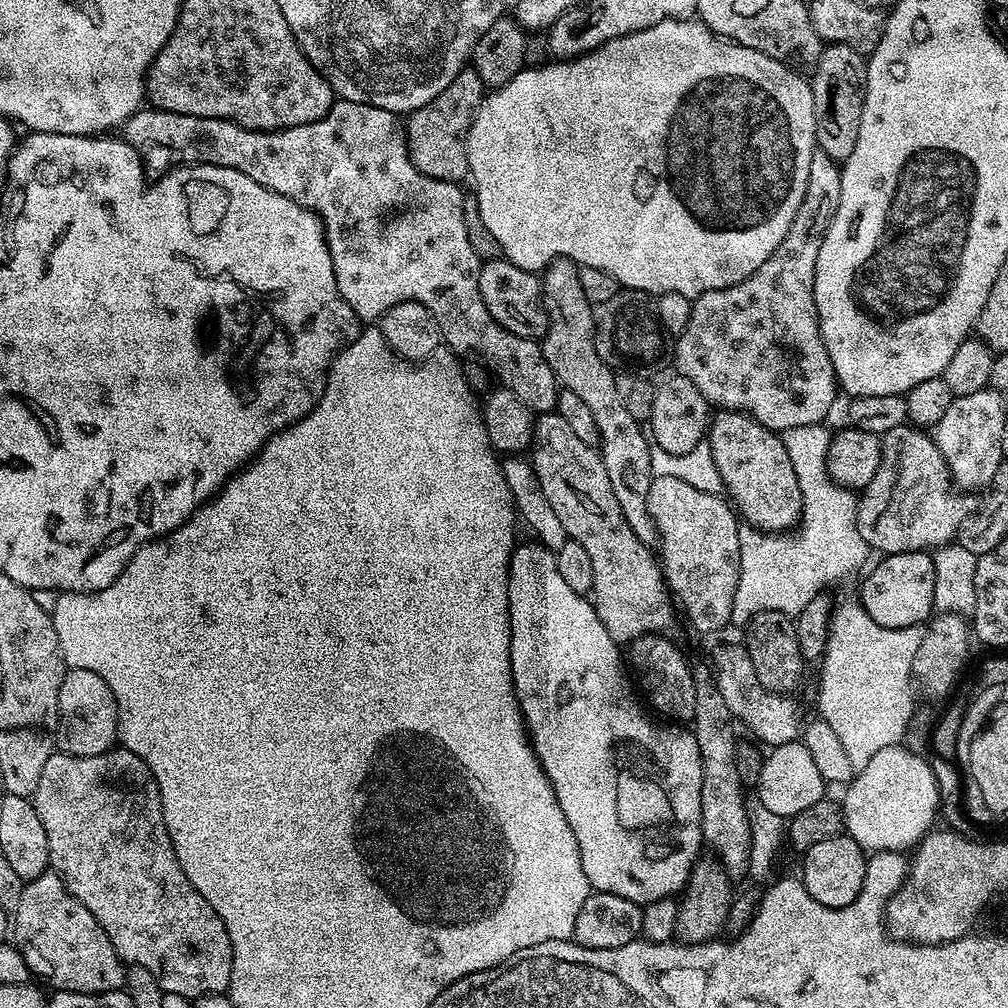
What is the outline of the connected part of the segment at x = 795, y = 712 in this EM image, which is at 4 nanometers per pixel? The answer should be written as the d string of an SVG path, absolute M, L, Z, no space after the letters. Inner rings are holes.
M724 642L712 650L710 666L716 678L718 692L725 699L726 708L730 710L733 719L741 725L746 724L761 745L768 748L778 745L795 743L802 724L802 712L794 700L795 697L783 693L768 692L755 673L754 662L750 659L747 645L736 642Z

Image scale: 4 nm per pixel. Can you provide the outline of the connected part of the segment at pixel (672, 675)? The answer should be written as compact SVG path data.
M664 634L639 636L637 640L627 645L626 656L630 661L634 676L634 671L636 671L636 676L640 679L640 688L645 696L643 699L645 701L648 699L664 715L661 717L672 722L688 722L694 714L694 698L696 697L692 668L687 658L668 639L669 637Z

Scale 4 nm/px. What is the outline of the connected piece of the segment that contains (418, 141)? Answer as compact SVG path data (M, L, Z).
M471 66L456 75L454 82L438 94L426 106L407 113L406 131L408 134L408 153L410 162L416 169L430 178L445 180L451 184L463 181L469 175L468 170L468 131L474 122L480 103L486 95L486 86L482 78Z

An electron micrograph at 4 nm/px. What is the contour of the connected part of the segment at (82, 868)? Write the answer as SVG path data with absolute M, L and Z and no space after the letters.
M116 746L111 751L95 754L94 757L72 757L57 750L53 751L42 774L38 777L38 790L34 790L30 799L36 808L38 818L42 818L42 827L46 829L46 842L50 846L48 863L51 871L58 873L62 882L67 886L69 894L78 902L82 902L82 906L86 906L86 910L90 910L90 914L94 914L98 926L102 926L106 938L110 938L114 950L125 965L137 964L150 970L150 974L154 974L154 978L158 978L158 986L162 986L165 993L182 994L187 1000L193 1002L200 996L227 993L230 970L232 969L232 947L230 938L226 934L226 926L222 922L222 918L218 918L218 914L214 914L214 906L210 906L210 902L206 902L206 898L202 898L202 894L198 894L198 890L194 890L190 878L186 878L186 874L178 862L178 854L174 854L170 834L166 830L156 779L154 774L150 774L146 762L142 762L142 758L138 758L138 754L134 754L129 748L123 746Z

